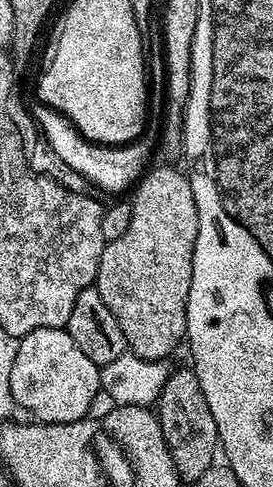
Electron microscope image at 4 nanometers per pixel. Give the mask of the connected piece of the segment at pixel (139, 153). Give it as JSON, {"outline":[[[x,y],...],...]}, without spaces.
{"outline":[[[33,102],[30,111],[39,127],[44,131],[46,141],[53,153],[70,169],[82,175],[92,184],[106,191],[129,190],[137,184],[142,174],[151,164],[150,157],[154,145],[158,143],[159,122],[149,120],[143,134],[138,140],[123,146],[99,145],[87,140],[85,136],[62,113],[48,108],[42,102]]]}

